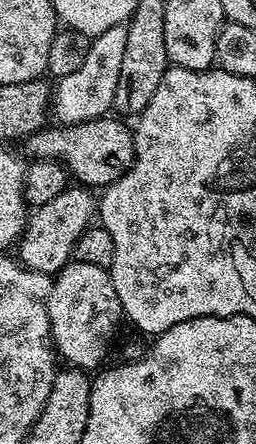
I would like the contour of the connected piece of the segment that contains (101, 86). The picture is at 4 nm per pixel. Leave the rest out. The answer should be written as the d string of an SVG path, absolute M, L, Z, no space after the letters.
M125 24L121 26L113 26L108 28L108 32L100 32L95 38L89 39L86 55L84 56L84 64L80 64L80 68L76 68L76 72L71 72L70 75L57 79L56 85L52 90L52 118L59 126L75 126L81 122L91 122L97 118L105 118L114 110L114 101L116 100L116 83L120 81L120 67L124 60L124 48L128 45L128 28Z

